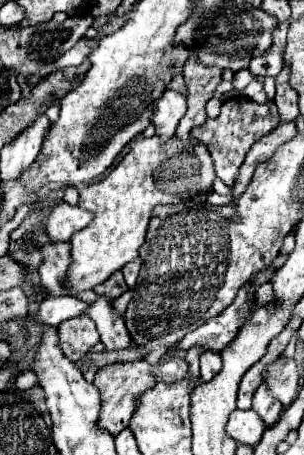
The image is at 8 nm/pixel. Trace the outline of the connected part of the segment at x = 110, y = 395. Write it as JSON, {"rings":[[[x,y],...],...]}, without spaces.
{"rings":[[[164,358],[158,364],[148,364],[146,360],[140,362],[124,362],[124,364],[110,364],[98,370],[100,374],[94,376],[94,386],[100,390],[100,400],[102,400],[102,410],[98,418],[98,426],[104,430],[110,430],[110,434],[118,434],[118,430],[126,428],[126,422],[130,420],[130,414],[134,412],[132,400],[142,394],[142,390],[154,386],[156,382],[166,382],[166,384],[176,384],[188,378],[188,362],[184,358]]]}

